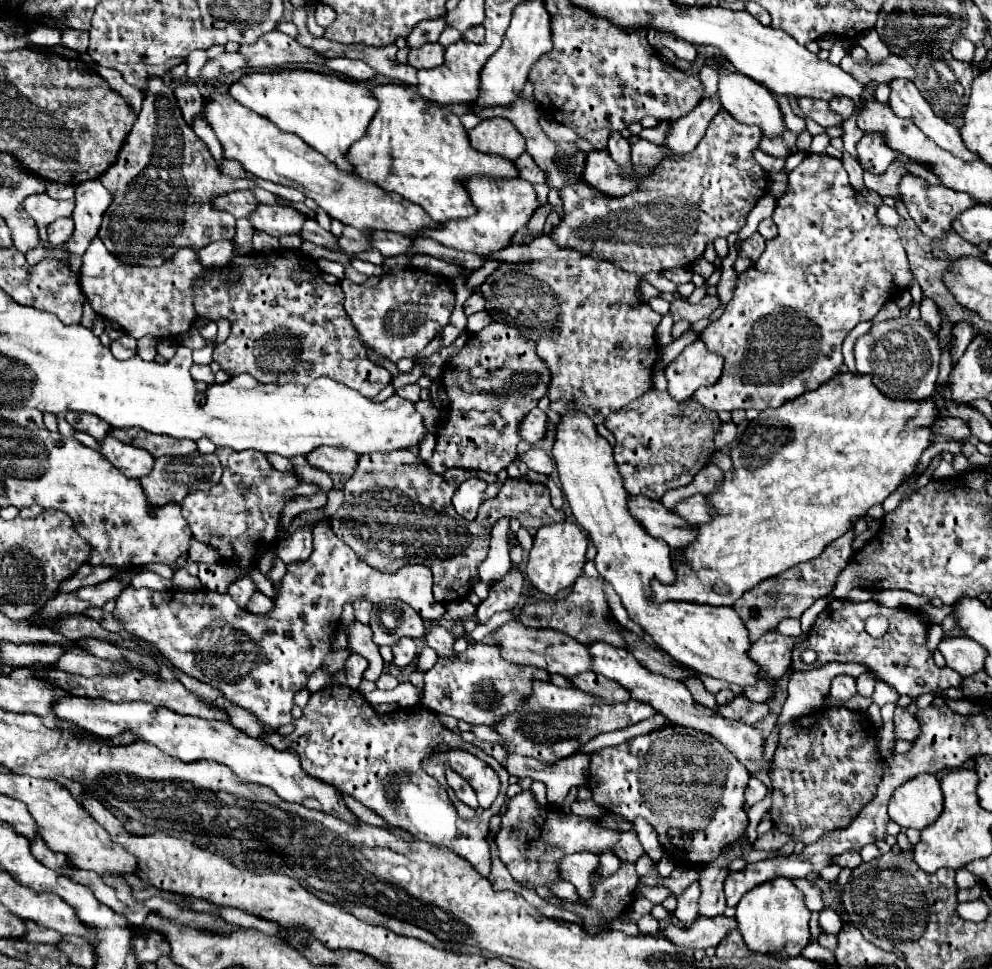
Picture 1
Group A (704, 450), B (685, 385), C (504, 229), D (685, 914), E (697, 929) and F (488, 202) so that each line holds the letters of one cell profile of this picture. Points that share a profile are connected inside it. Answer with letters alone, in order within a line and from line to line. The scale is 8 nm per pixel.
A
B
C F
D
E

